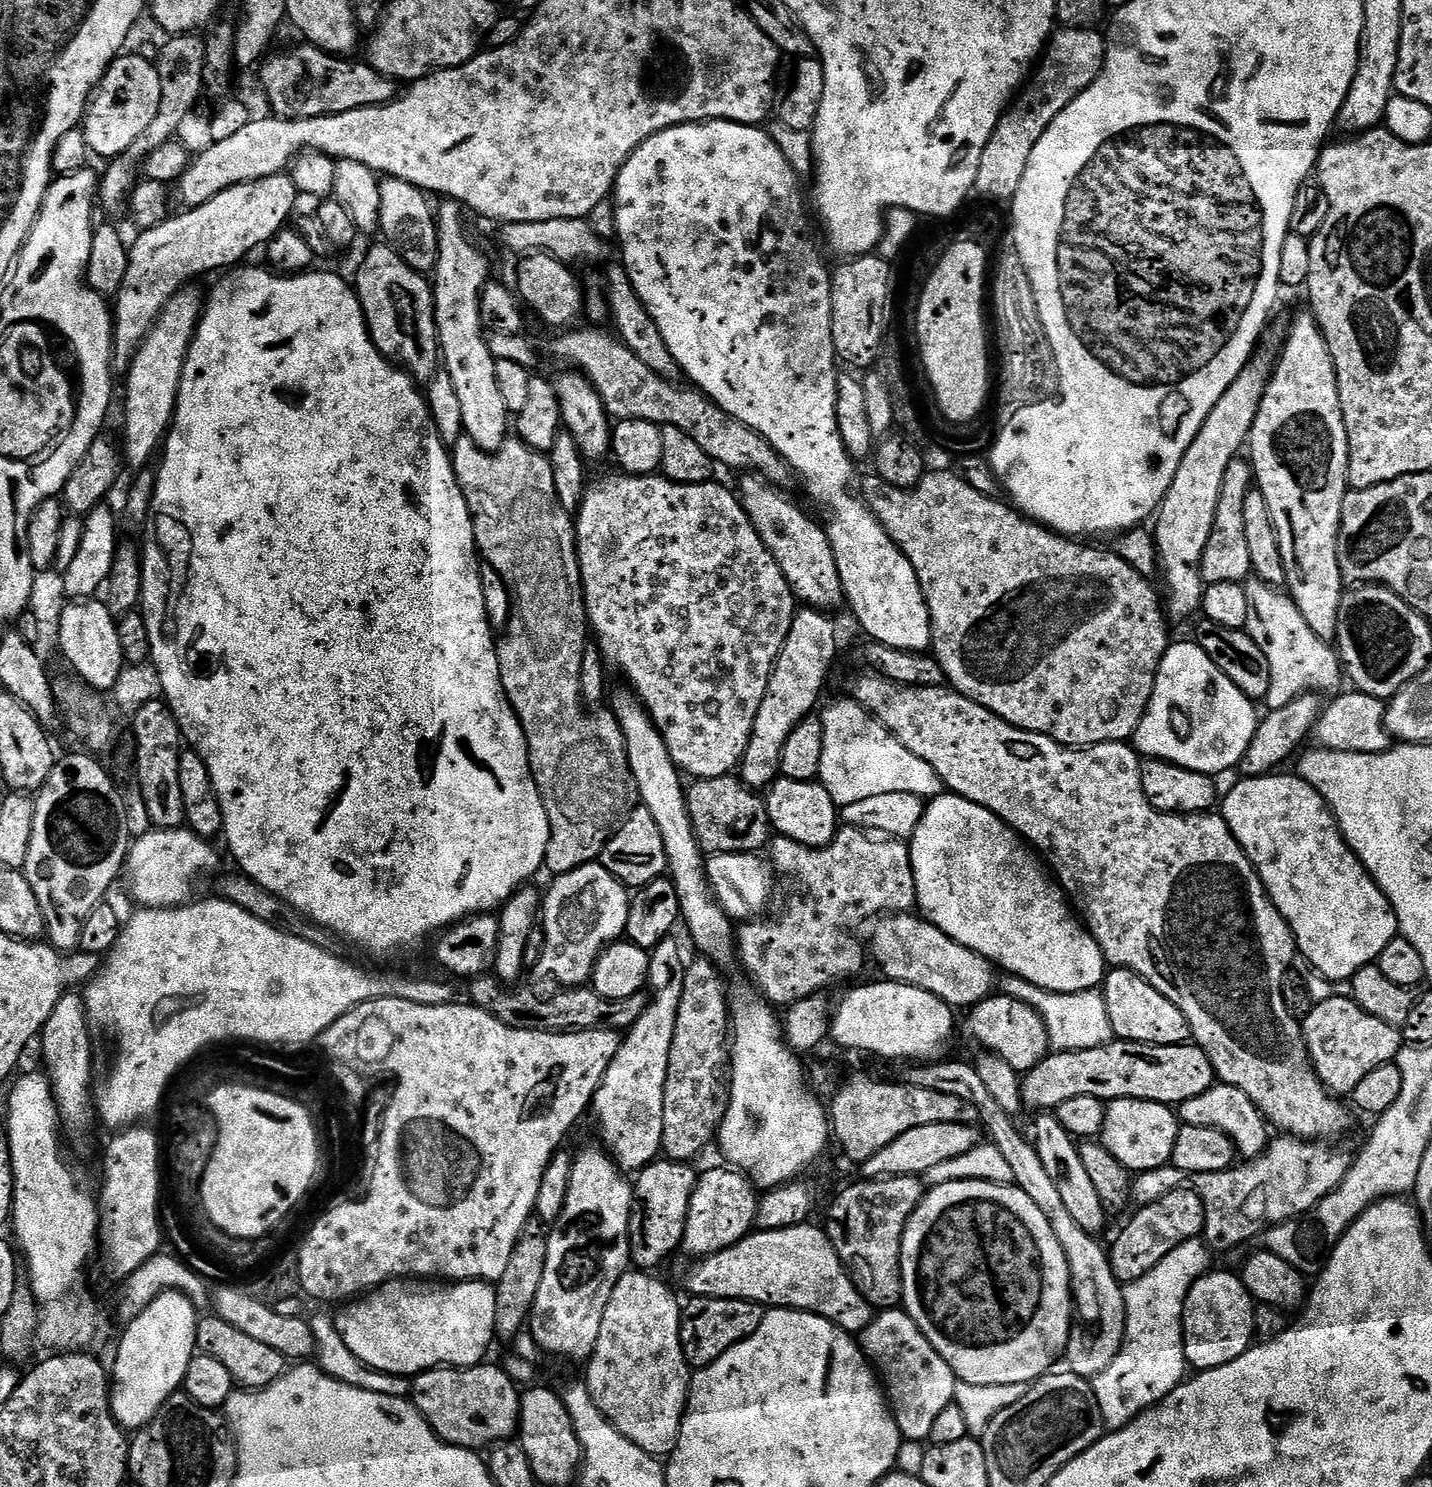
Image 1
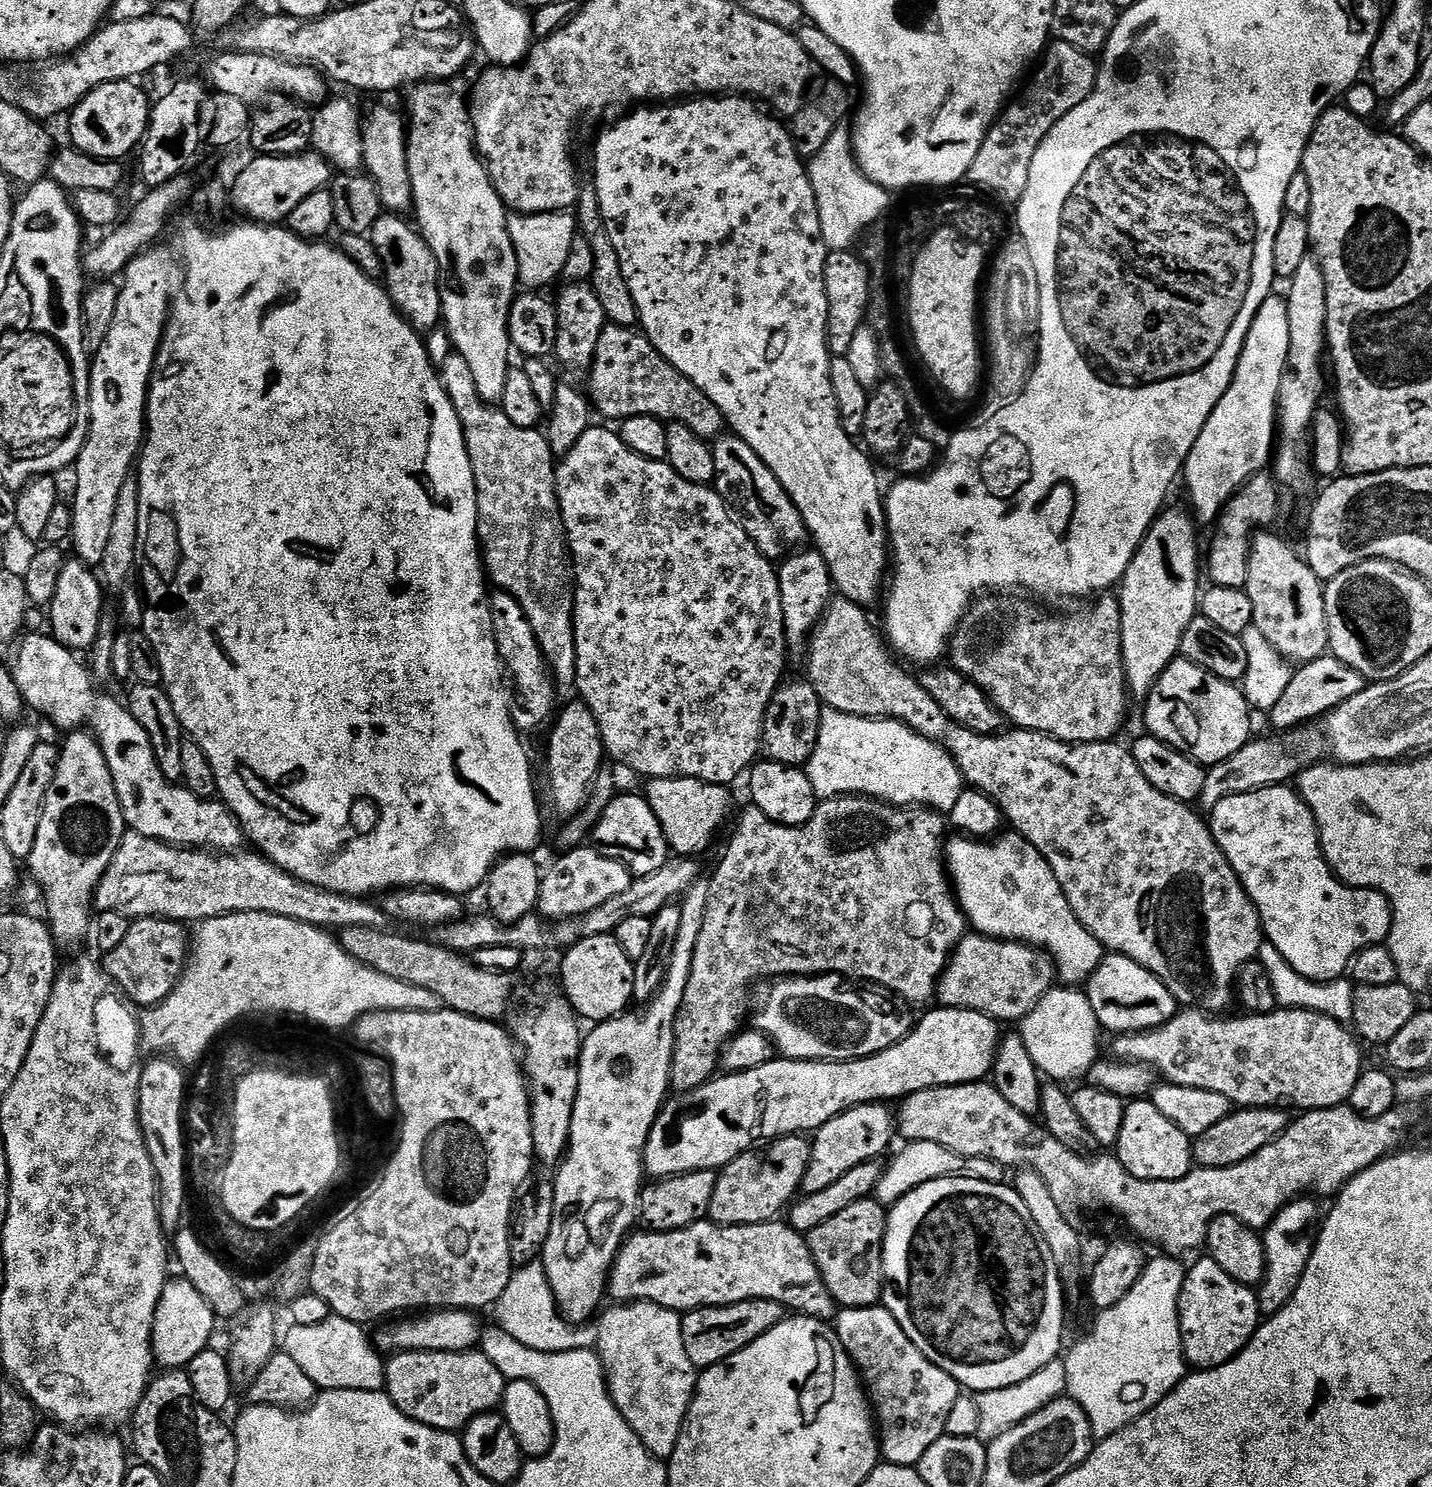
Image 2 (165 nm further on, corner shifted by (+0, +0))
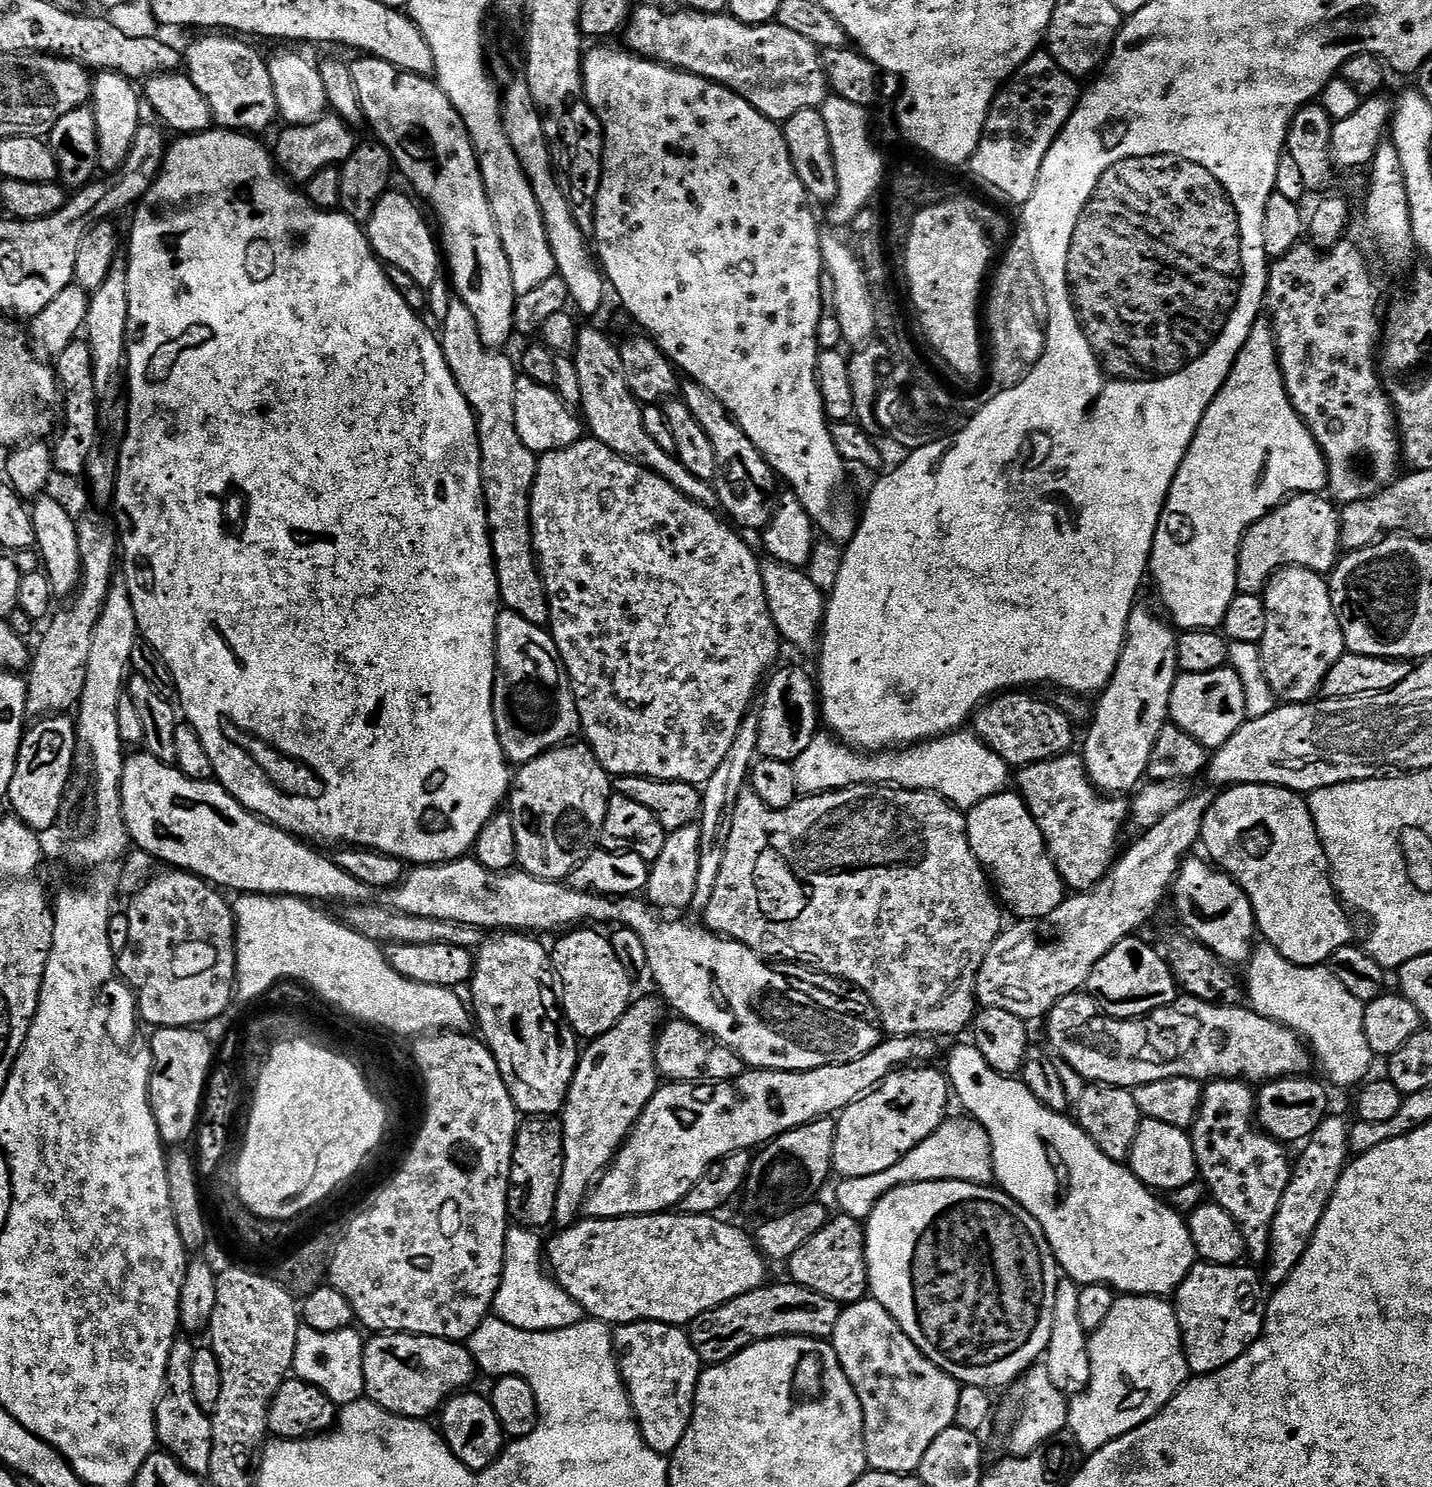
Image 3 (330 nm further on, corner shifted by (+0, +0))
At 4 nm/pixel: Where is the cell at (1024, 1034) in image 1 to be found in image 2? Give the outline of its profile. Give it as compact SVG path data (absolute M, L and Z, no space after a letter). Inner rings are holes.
M936 1006L921 1020L919 1017L912 1031L894 1046L861 1060L773 1058L754 1070L717 1075L694 1090L673 1095L661 1108L644 1147L644 1171L649 1177L663 1178L698 1170L723 1170L743 1152L753 1151L759 1140L771 1142L781 1136L815 1133L817 1128L830 1122L830 1118L859 1104L899 1102L918 1090L983 1081L996 1061L996 1050L1002 1039L1000 1028L1001 1025L985 1012Z

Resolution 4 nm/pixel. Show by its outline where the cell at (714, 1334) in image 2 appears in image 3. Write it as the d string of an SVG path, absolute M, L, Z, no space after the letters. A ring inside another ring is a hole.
M768 1282L763 1288L755 1288L753 1292L747 1292L722 1306L703 1312L700 1317L692 1321L687 1333L700 1361L711 1366L726 1362L751 1344L773 1340L779 1336L809 1336L815 1340L828 1340L834 1334L834 1326L838 1326L841 1311L842 1305L834 1302L834 1298L826 1298L826 1294L818 1294L812 1288L803 1288L800 1284L791 1282L785 1284Z

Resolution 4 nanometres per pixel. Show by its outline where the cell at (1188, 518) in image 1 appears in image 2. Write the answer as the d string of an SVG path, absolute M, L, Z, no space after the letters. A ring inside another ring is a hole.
M1170 508L1161 511L1156 521L1149 526L1140 543L1140 549L1134 554L1118 588L1124 673L1128 679L1128 691L1133 697L1148 697L1150 690L1156 685L1156 679L1177 659L1182 634L1186 634L1186 626L1190 626L1190 622L1198 614L1202 595L1202 548L1200 552L1200 544L1196 541L1197 521L1187 511L1184 513Z

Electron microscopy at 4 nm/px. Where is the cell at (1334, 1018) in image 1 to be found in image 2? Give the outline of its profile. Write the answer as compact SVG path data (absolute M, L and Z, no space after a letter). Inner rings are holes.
M1188 1006L1177 1011L1161 1028L1117 1035L1113 1039L1116 1041L1112 1044L1111 1055L1125 1062L1147 1064L1167 1083L1214 1090L1214 1094L1222 1094L1240 1108L1300 1108L1296 1110L1305 1113L1313 1112L1315 1108L1338 1108L1348 1101L1362 1071L1360 1063L1364 1060L1360 1053L1361 1041L1351 1027L1321 1012L1307 1012L1305 1008L1277 1007L1274 1012L1239 1015L1213 1018L1199 1008Z

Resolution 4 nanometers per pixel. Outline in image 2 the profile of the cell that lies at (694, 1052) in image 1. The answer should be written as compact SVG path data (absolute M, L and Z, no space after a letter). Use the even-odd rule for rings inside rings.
M841 794L825 799L823 802L817 803L814 814L806 823L799 824L791 828L785 824L774 822L770 818L766 818L766 814L762 814L762 810L758 810L755 806L748 806L748 809L740 816L740 821L736 824L736 829L732 832L732 837L728 840L728 845L724 848L724 857L720 860L720 865L716 868L716 873L710 876L708 885L710 886L710 894L706 902L706 919L702 921L702 934L698 934L698 946L694 946L694 958L690 966L690 982L686 982L686 990L682 994L682 1006L678 1010L678 1018L676 1019L676 1037L674 1038L674 1058L672 1059L672 1082L671 1087L677 1093L689 1092L698 1086L702 1086L706 1081L713 1079L717 1075L718 1069L722 1064L722 1053L728 1047L728 1041L741 1031L744 1015L748 1012L748 1004L744 1001L744 991L751 986L755 980L768 980L773 978L795 978L798 976L822 976L825 974L835 974L845 978L851 978L853 981L869 980L872 984L881 984L884 988L889 988L896 996L901 996L908 1004L924 1004L928 999L936 996L936 986L940 982L940 976L944 972L944 967L952 958L952 952L956 949L956 945L964 939L969 931L970 925L967 916L960 909L960 901L956 899L956 893L950 883L950 877L946 871L946 861L944 859L944 846L946 843L946 835L944 836L944 824L946 828L946 820L941 813L927 806L897 806L895 804L885 804L883 800L874 800L871 796L854 796L851 794Z

